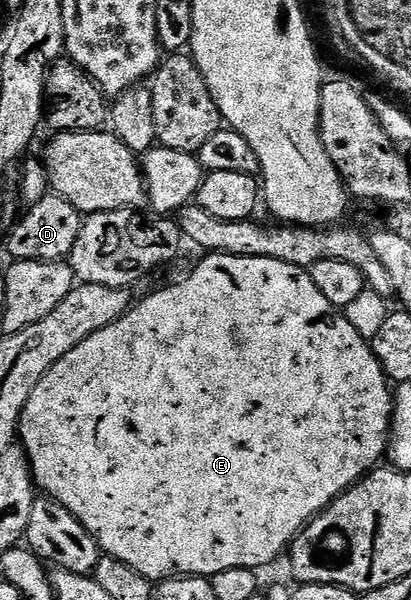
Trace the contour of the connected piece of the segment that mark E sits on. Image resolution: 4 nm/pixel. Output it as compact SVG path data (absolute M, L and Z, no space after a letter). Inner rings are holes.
M208 253L205 254L203 258L204 260L202 260L181 283L176 283L173 287L164 287L161 291L156 291L153 295L146 296L141 303L139 300L121 319L114 321L110 325L106 325L106 329L94 333L90 340L92 363L88 359L76 359L77 356L75 354L67 355L62 361L58 361L48 370L46 377L42 377L42 381L38 381L34 393L30 393L30 401L26 401L26 409L20 418L18 439L29 456L80 455L92 443L92 463L33 462L32 478L35 486L39 488L47 498L56 499L62 505L66 505L66 509L70 509L70 513L74 513L74 517L78 517L78 521L82 521L82 525L86 530L96 538L97 545L100 546L101 552L103 552L107 558L122 561L126 564L129 571L135 571L136 574L141 575L143 579L149 581L175 579L177 576L210 577L214 573L222 573L222 569L246 569L247 567L261 569L260 567L266 566L267 563L274 562L283 551L285 554L285 552L291 548L292 540L299 535L300 530L303 529L315 515L326 510L342 492L350 490L355 483L364 478L369 471L373 470L373 468L383 460L380 459L383 455L385 458L386 452L390 447L392 414L394 412L394 391L390 386L388 376L384 373L384 366L380 364L378 357L373 353L371 342L359 335L357 329L354 329L354 325L350 323L344 313L341 313L330 301L326 301L322 289L318 289L318 285L314 285L311 274L303 267L290 265L286 261L278 261L270 257L246 257L245 255Z

